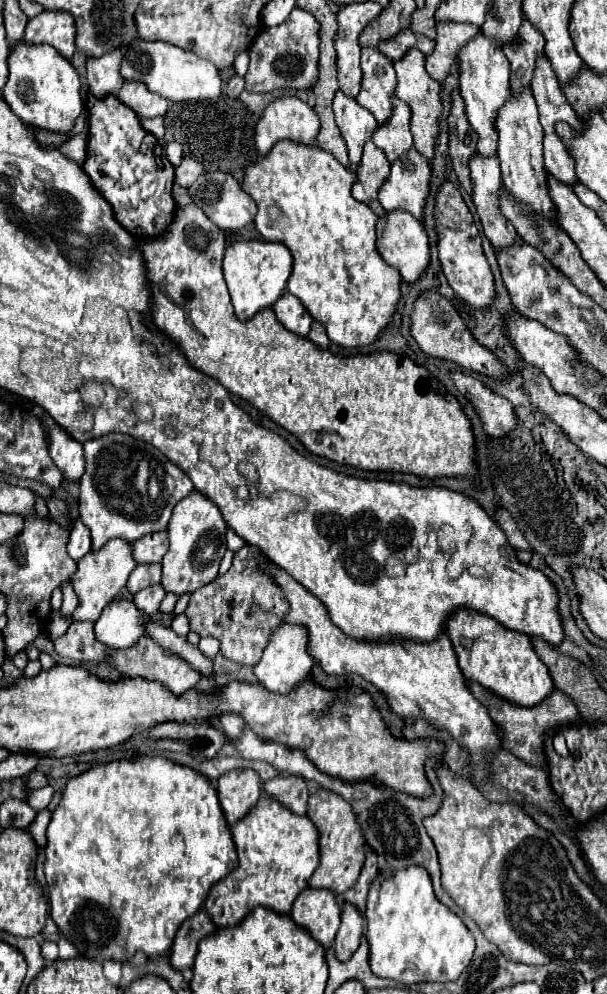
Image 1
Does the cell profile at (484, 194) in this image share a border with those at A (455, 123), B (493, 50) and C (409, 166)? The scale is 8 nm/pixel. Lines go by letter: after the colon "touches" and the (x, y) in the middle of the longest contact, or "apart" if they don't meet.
A: touches (469, 172)
B: touches (486, 154)
C: apart

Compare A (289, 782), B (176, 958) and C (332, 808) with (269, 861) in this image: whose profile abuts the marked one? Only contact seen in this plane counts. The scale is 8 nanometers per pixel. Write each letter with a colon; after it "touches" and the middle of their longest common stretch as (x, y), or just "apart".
A: touches (283, 806)
B: touches (210, 918)
C: touches (318, 847)

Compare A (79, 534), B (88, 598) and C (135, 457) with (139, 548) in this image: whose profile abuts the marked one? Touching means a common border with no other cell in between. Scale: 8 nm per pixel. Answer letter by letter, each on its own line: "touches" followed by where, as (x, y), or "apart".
A: apart
B: touches (132, 554)
C: touches (148, 532)

